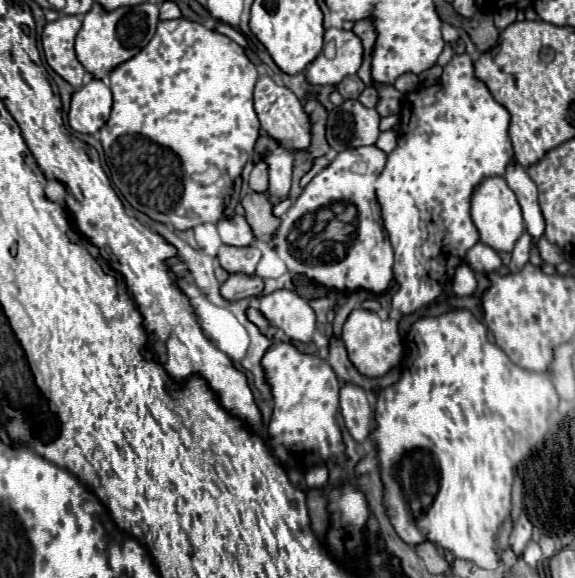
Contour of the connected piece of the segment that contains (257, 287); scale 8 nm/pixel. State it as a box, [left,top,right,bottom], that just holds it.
[221,273,263,301]

